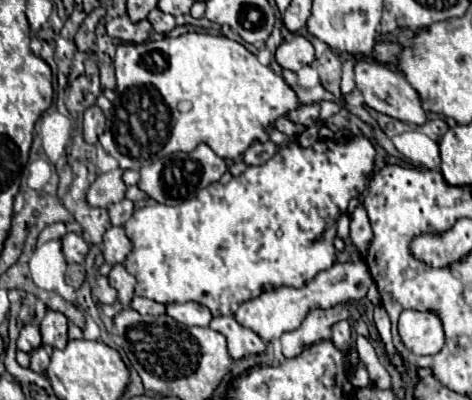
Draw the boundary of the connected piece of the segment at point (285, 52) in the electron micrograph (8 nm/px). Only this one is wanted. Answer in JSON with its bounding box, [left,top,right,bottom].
[275,34,315,72]

